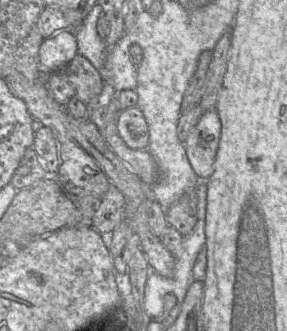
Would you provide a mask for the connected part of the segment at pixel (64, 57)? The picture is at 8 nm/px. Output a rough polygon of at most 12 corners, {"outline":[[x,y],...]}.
{"outline":[[73,29],[43,40],[42,76],[68,64],[78,53]]}

